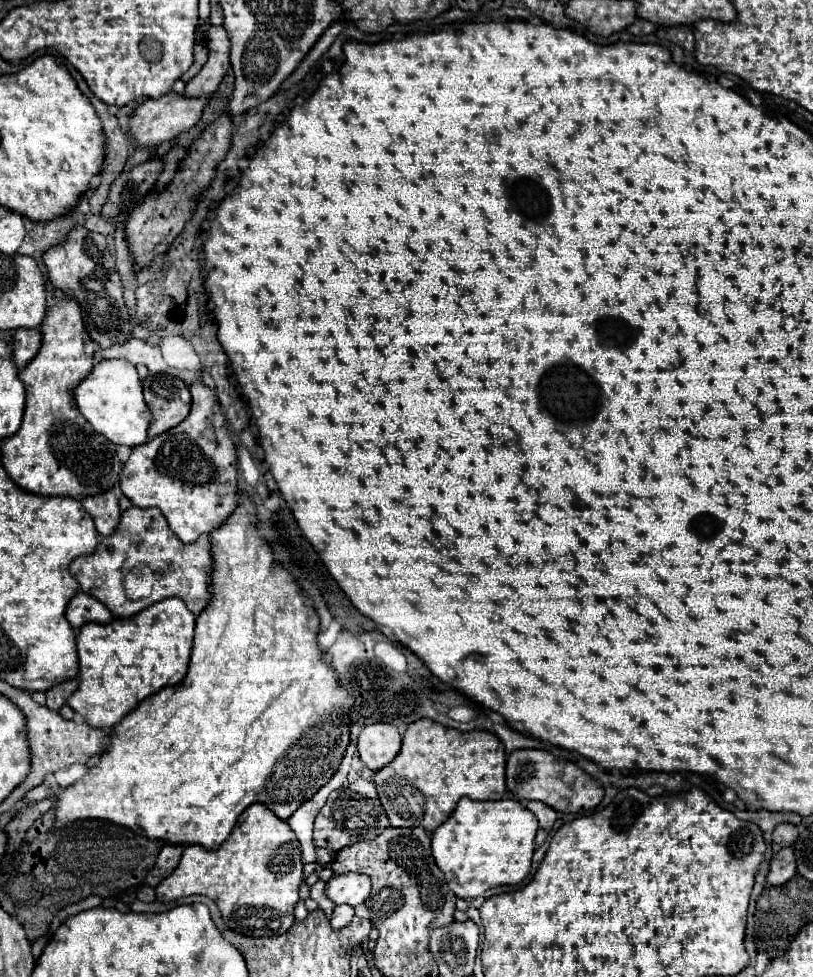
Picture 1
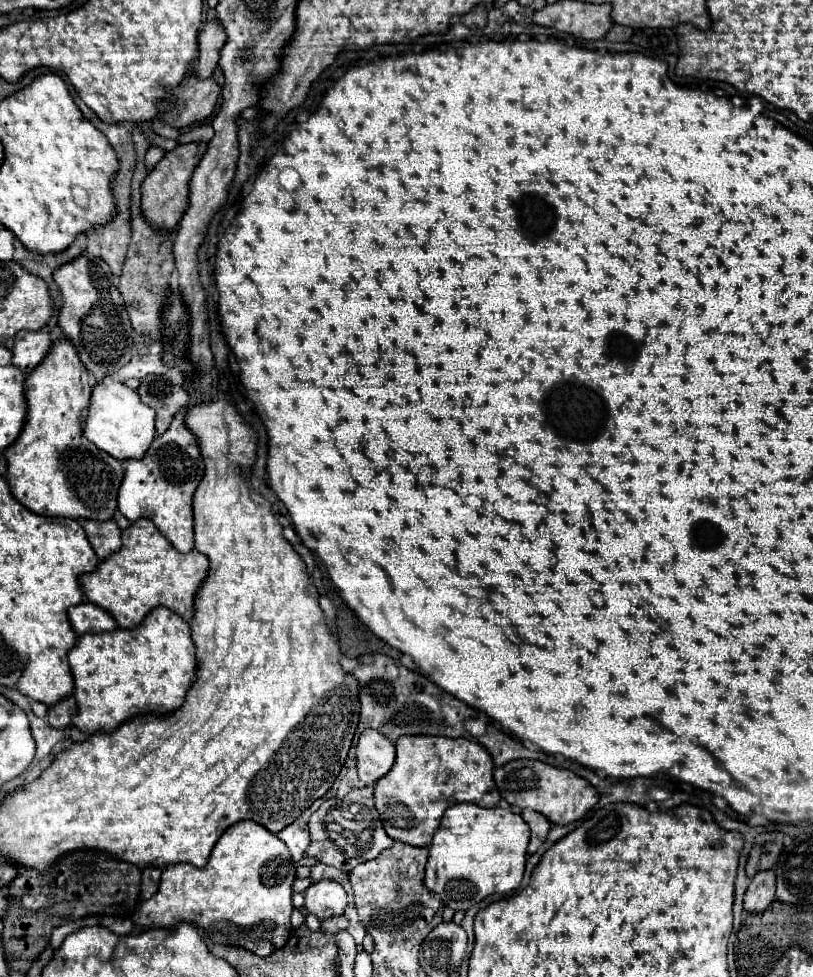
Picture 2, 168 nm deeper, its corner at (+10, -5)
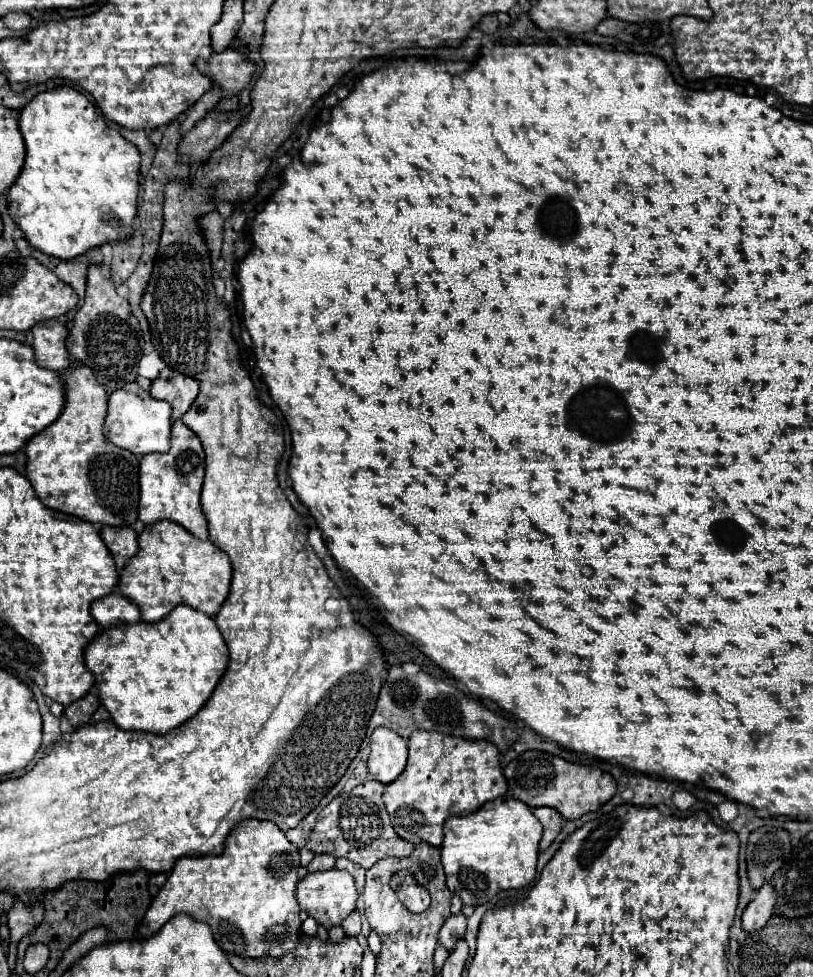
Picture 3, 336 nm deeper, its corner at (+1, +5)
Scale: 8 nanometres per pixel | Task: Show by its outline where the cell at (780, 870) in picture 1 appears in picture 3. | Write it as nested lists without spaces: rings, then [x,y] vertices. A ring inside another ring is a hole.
[[[766,883],[762,889],[758,889],[756,899],[742,913],[742,929],[746,933],[762,929],[774,913],[774,903],[776,903],[776,891],[772,883]]]

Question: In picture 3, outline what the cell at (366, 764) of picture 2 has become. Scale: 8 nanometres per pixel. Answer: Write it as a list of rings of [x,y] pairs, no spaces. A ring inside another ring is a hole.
[[[378,727],[370,737],[368,773],[372,779],[388,785],[398,779],[406,767],[408,747],[406,739],[386,727]]]

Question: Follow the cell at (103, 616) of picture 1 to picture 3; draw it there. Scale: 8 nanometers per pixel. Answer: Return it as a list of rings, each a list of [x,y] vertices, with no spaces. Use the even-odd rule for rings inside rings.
[[[114,591],[98,601],[92,603],[92,617],[98,621],[100,627],[118,627],[142,621],[140,609],[136,603],[126,599],[122,593]]]

